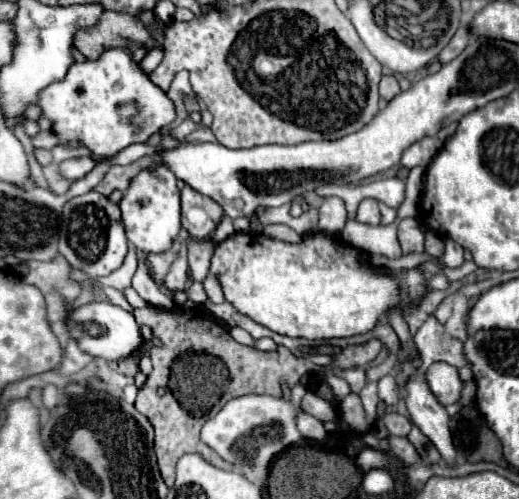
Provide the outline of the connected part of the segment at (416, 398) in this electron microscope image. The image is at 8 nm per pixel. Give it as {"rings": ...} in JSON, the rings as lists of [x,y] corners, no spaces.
{"rings":[[[411,376],[407,390],[409,390],[409,396],[405,398],[405,402],[407,402],[407,410],[411,414],[413,424],[417,424],[419,430],[435,444],[435,448],[439,450],[443,460],[449,466],[453,466],[457,450],[451,440],[449,416],[447,416],[445,408],[437,402],[437,398],[433,396],[433,392],[429,390],[425,380]]]}

